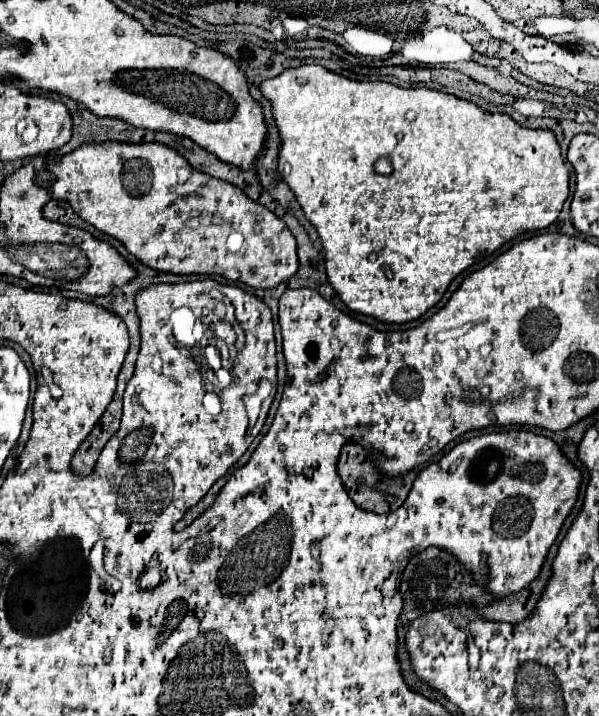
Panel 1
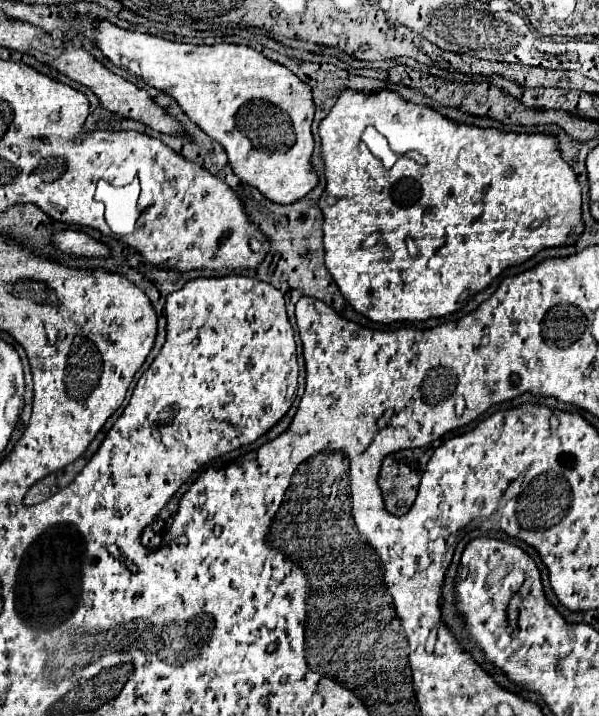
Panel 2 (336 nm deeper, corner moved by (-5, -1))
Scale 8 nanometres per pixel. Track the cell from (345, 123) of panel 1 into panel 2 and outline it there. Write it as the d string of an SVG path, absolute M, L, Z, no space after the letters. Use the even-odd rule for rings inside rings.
M343 89L319 125L321 161L325 167L325 189L319 197L319 209L325 219L325 267L359 315L375 323L397 323L455 313L505 267L523 263L545 247L573 243L581 235L581 185L573 169L565 163L555 135L503 133L495 127L457 123L427 105L419 107L427 115L427 127L431 127L427 165L401 156L387 171L361 141L379 103L403 103L403 97L389 89L371 93ZM407 235L419 249L417 257L411 257L405 249ZM385 247L393 249L391 261L383 261L381 257Z

